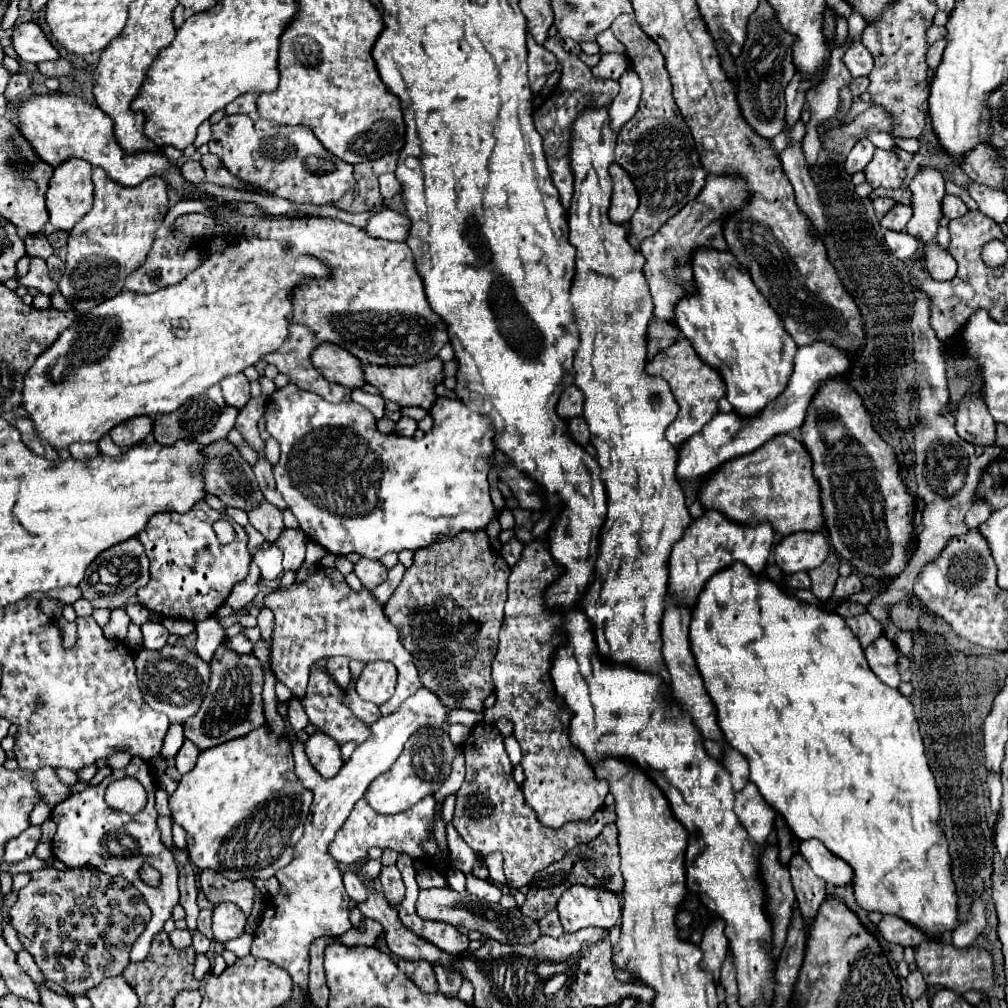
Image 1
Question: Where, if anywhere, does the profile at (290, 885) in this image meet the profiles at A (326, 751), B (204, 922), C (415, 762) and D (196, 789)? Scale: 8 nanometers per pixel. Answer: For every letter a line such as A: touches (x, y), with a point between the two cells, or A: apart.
A: touches (315, 771)
B: apart
C: touches (400, 754)
D: touches (308, 812)

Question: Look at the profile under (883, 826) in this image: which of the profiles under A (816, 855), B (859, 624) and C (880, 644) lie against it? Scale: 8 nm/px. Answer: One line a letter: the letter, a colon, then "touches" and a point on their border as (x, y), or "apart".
A: touches (832, 855)
B: touches (853, 635)
C: touches (875, 673)

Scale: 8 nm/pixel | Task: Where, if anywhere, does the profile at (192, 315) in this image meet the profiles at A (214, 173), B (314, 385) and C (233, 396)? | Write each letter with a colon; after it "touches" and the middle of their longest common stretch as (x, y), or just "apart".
A: apart
B: touches (282, 342)
C: touches (231, 375)

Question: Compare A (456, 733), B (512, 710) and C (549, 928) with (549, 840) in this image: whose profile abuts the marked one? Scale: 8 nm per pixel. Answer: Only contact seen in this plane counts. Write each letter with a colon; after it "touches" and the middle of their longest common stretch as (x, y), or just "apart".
A: touches (468, 736)
B: touches (546, 824)
C: apart

